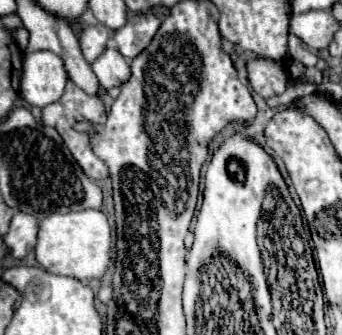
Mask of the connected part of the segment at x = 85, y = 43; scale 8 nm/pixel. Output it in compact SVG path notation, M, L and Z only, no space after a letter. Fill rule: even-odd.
M98 23L98 27L86 27L80 35L80 47L88 63L94 63L106 49L108 43L108 29Z

